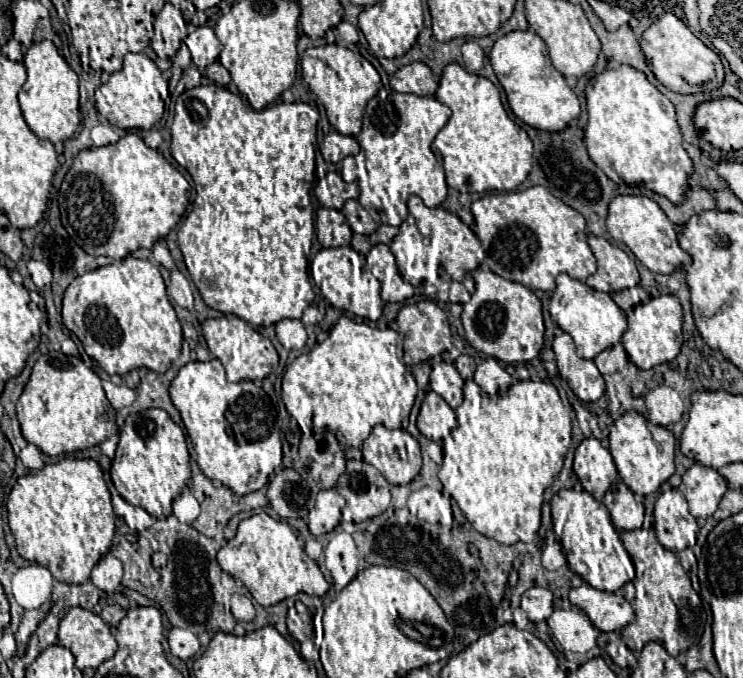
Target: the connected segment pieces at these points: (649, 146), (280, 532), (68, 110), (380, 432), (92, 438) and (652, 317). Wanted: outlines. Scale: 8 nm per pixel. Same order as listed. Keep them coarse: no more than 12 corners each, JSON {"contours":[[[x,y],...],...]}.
{"contours":[[[629,64],[587,82],[585,146],[679,204],[693,164],[669,98]],[[265,512],[217,562],[265,608],[329,590],[303,540]],[[53,42],[23,60],[19,104],[53,144],[79,130],[79,78]],[[381,424],[363,442],[363,460],[389,484],[421,470],[419,442]],[[43,354],[17,402],[25,440],[49,456],[118,432],[101,378]],[[675,294],[627,312],[623,346],[643,370],[671,362],[683,344]]]}

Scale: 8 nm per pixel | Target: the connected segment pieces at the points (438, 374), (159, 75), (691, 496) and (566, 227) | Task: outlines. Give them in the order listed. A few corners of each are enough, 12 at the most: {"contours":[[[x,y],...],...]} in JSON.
{"contours":[[[449,362],[433,364],[429,384],[451,408],[463,402],[463,378]],[[143,52],[95,90],[98,113],[123,130],[149,130],[168,97]],[[693,464],[679,490],[695,518],[709,518],[727,492],[715,468]],[[545,186],[473,202],[487,266],[531,290],[597,262]]]}

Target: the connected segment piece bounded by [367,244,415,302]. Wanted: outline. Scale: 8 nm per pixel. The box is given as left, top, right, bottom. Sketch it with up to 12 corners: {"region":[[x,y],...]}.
{"region":[[385,244],[367,254],[373,276],[385,302],[403,302],[413,286],[403,280]]}

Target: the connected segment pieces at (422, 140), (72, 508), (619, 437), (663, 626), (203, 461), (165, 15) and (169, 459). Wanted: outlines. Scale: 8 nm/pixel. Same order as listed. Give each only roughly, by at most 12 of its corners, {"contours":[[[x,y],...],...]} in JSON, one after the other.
{"contours":[[[435,96],[369,100],[345,182],[380,225],[447,198]],[[95,460],[19,476],[17,552],[83,584],[115,536]],[[635,410],[611,424],[609,450],[635,494],[675,472],[675,436]],[[653,530],[621,532],[635,564],[623,642],[671,656],[703,634],[701,600]],[[185,364],[169,394],[197,464],[237,496],[281,464],[269,396]],[[166,3],[156,15],[154,52],[171,58],[188,35],[182,13]],[[131,412],[111,464],[117,492],[163,520],[191,478],[183,430]]]}

